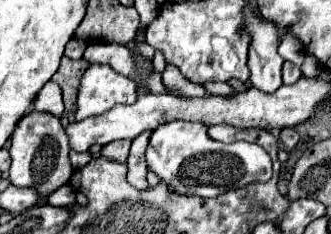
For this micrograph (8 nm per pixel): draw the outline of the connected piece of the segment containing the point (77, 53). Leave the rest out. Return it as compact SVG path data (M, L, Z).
M72 38L65 47L64 55L71 59L80 59L88 43L86 41Z

